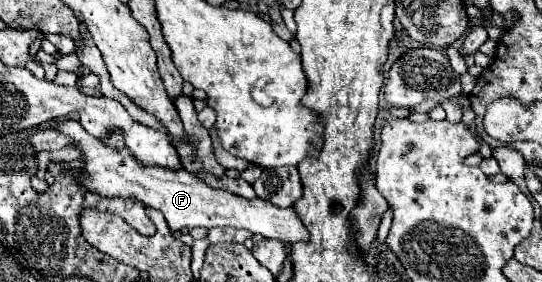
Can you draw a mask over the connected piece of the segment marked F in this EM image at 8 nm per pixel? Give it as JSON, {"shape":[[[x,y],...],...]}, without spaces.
{"shape":[[[74,119],[58,121],[56,129],[68,137],[74,139],[76,147],[82,151],[84,157],[84,175],[88,179],[80,179],[80,183],[106,197],[134,197],[142,201],[146,207],[154,207],[164,213],[166,223],[170,229],[190,229],[190,227],[238,227],[248,229],[256,235],[262,235],[266,239],[278,239],[288,245],[296,241],[308,241],[308,231],[300,217],[296,215],[294,207],[278,209],[272,203],[266,203],[264,199],[244,199],[238,195],[232,195],[224,189],[212,189],[202,179],[186,173],[186,171],[170,171],[164,167],[146,167],[130,155],[130,149],[112,149],[100,143],[96,137],[92,137],[82,125]]]}

